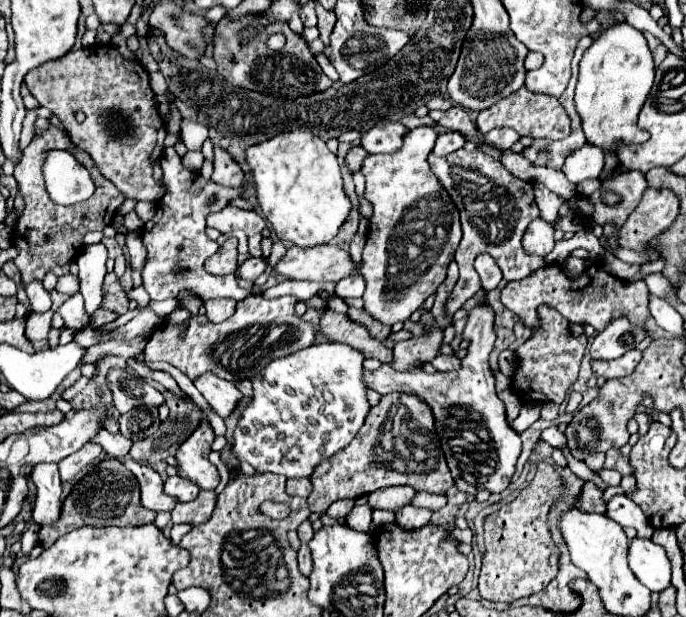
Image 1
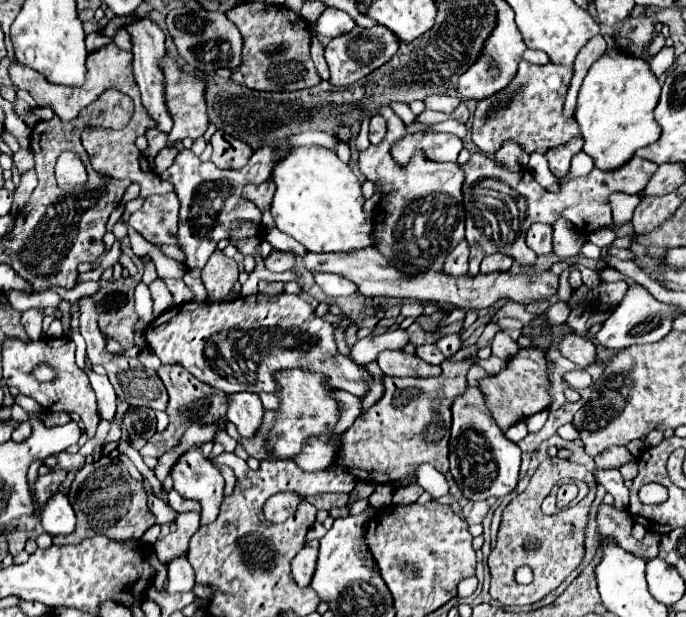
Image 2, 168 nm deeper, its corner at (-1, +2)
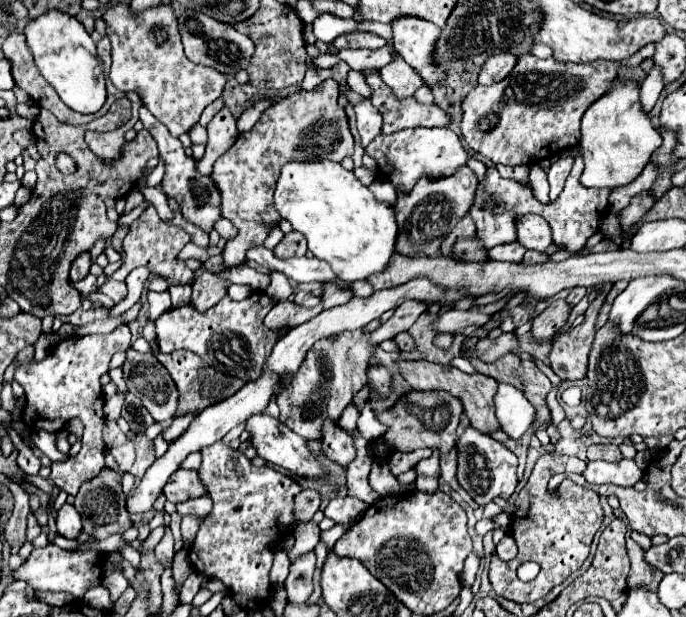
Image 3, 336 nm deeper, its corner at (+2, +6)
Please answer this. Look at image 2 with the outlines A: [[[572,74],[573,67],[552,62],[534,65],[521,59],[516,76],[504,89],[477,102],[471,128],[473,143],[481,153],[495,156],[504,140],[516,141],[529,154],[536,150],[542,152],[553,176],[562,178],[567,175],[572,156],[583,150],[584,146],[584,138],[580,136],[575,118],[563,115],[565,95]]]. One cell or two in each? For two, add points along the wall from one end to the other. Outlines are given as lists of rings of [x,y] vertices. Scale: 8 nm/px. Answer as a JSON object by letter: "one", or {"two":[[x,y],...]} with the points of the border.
{"A":{"two":[[579,135],[574,135],[567,141],[547,148],[542,152]]}}

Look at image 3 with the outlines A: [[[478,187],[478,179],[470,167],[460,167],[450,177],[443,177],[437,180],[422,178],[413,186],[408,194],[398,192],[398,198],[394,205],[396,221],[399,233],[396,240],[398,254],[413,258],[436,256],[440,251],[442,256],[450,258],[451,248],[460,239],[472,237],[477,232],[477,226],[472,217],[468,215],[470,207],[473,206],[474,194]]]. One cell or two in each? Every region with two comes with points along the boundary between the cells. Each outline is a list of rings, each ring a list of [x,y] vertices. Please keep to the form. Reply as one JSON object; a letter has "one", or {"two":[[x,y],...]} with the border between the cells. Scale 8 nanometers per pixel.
{"A":{"two":[[467,214],[446,234],[440,244],[440,250]]}}

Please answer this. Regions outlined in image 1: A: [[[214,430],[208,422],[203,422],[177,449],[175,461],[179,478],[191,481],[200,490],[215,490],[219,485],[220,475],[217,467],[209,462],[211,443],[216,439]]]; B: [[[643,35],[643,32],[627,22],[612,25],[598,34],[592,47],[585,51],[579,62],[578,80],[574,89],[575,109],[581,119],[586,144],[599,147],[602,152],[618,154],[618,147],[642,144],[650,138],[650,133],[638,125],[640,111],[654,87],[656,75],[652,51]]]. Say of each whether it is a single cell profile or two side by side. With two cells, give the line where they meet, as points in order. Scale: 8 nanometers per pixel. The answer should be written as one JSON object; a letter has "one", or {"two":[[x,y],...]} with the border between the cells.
{"A":"one","B":"one"}

